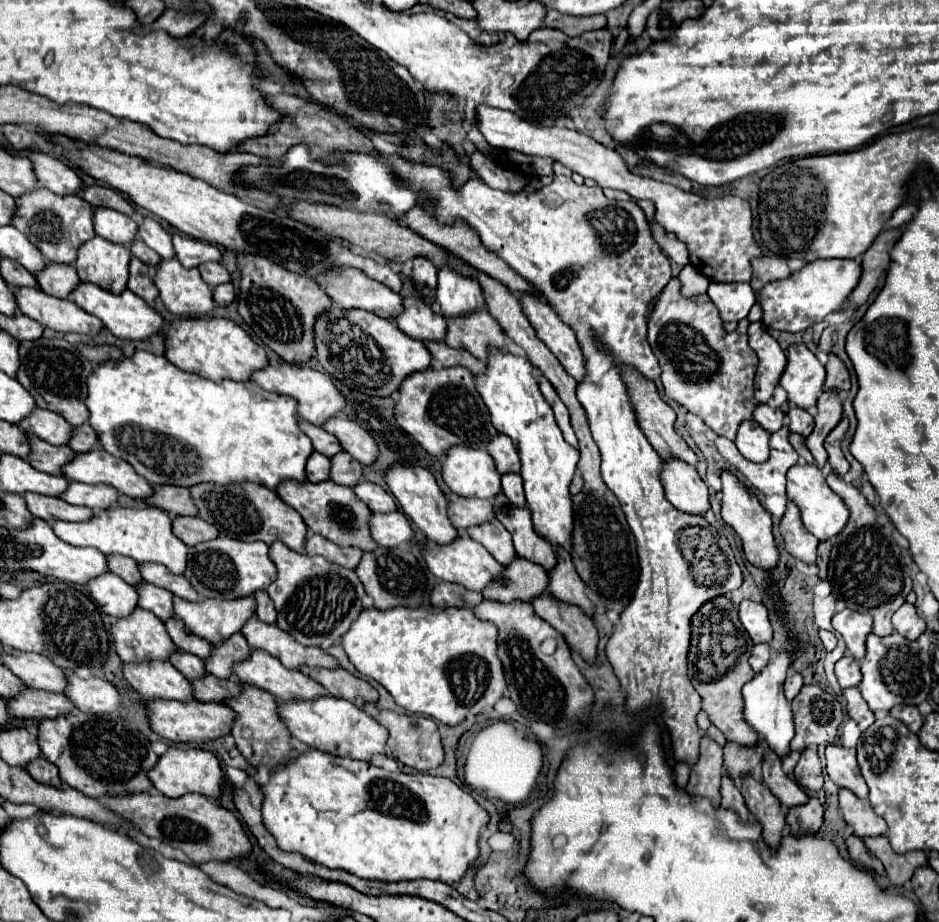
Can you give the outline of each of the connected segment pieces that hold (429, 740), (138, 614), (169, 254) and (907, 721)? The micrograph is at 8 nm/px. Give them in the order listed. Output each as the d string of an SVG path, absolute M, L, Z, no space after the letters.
M380 709L376 715L376 721L380 721L382 727L388 729L388 749L394 759L400 763L416 769L416 771L430 771L442 765L444 761L444 751L438 735L438 725L422 715L402 715L396 711Z
M136 607L128 617L116 619L112 625L112 643L118 657L126 663L166 661L166 655L176 649L162 621L142 607Z
M144 217L138 223L138 239L142 239L144 243L148 243L162 259L172 259L174 257L170 235L152 217Z
M896 705L888 713L896 719L900 719L912 733L918 733L922 727L922 715L920 715L918 707L914 707L914 705Z

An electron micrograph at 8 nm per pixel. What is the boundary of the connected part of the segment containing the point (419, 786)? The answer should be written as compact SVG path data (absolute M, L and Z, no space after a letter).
M314 747L284 767L272 769L268 783L260 785L260 791L264 795L262 821L280 849L298 851L328 869L344 869L376 881L460 881L478 857L480 829L488 823L488 813L476 799L450 779L428 773L390 773L366 761L330 755Z

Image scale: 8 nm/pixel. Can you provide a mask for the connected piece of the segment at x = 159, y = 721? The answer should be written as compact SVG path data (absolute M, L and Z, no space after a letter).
M142 701L148 711L148 723L152 731L156 731L160 737L170 741L210 741L224 737L232 731L234 713L226 705L214 705L214 703L202 703L202 701Z

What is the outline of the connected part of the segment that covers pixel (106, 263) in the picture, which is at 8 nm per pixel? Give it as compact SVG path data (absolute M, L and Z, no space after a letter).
M96 235L80 245L74 267L82 281L94 283L110 293L122 293L128 281L130 257L128 247L102 241L102 237Z

